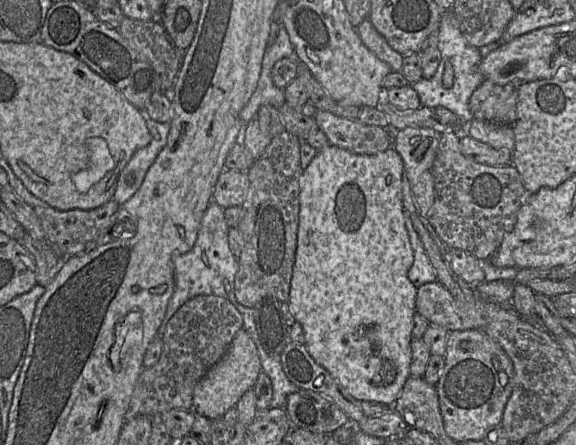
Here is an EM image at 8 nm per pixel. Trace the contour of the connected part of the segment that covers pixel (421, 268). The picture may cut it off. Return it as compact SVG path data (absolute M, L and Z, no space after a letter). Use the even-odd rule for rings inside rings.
M405 209L404 218L410 244L414 253L414 261L408 271L408 278L415 287L418 288L425 283L435 282L437 280L436 272L428 259L418 233L414 229L412 221Z

